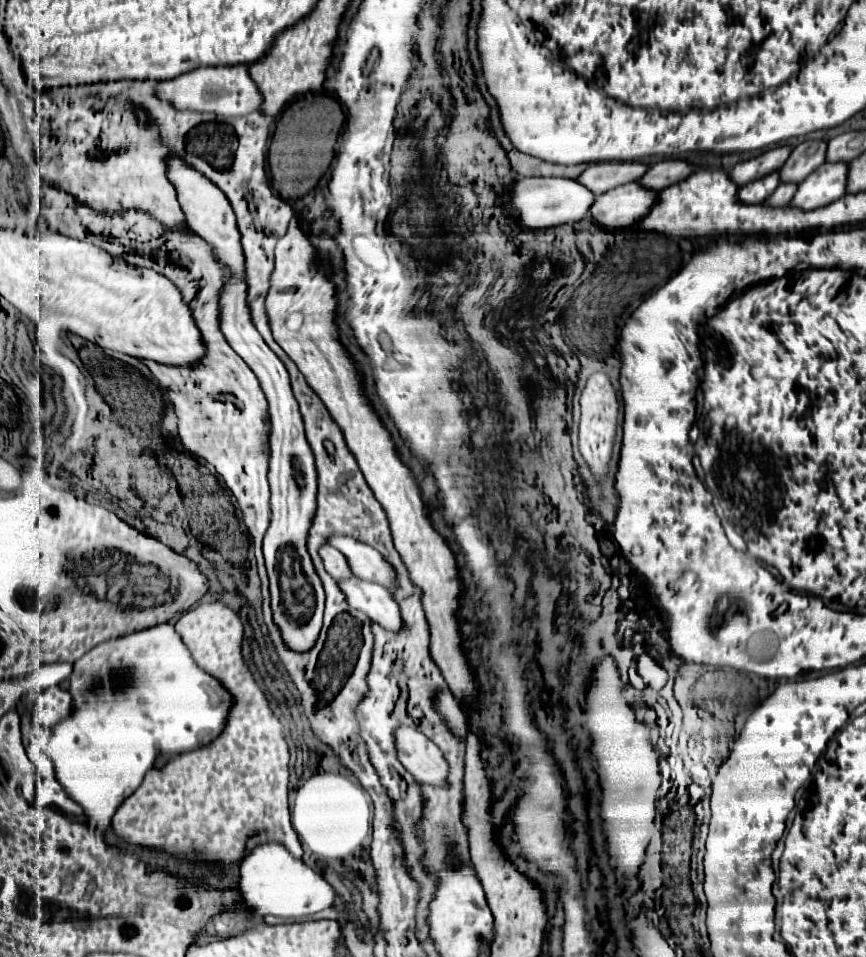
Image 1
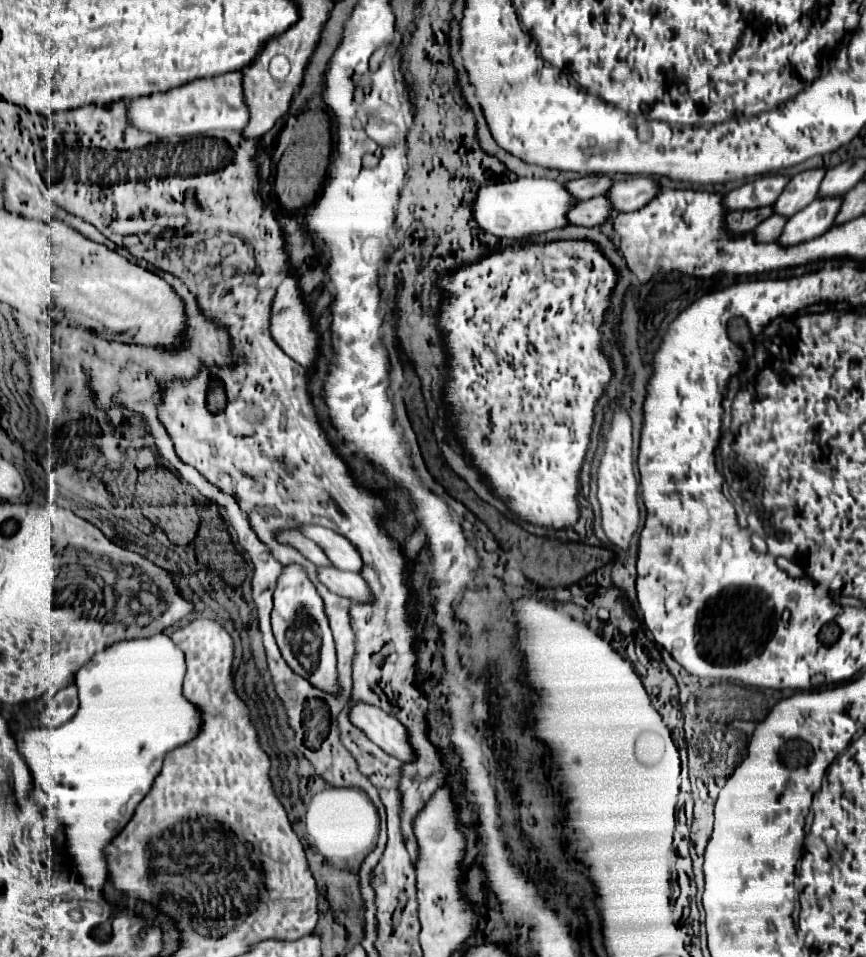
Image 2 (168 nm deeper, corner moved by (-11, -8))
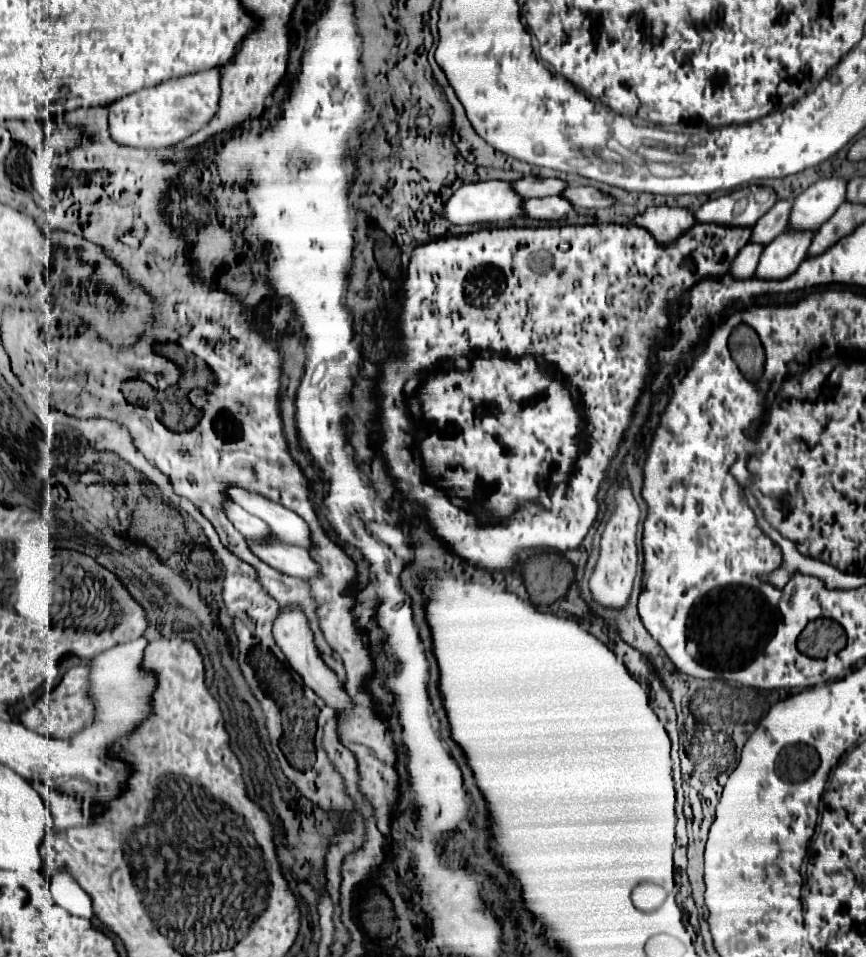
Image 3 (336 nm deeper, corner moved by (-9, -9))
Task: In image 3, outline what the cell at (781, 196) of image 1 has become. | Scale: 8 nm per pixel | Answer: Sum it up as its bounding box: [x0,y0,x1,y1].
[730,243,762,279]

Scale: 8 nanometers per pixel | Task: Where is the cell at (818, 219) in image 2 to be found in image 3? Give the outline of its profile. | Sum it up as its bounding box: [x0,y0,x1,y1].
[754,231,814,281]

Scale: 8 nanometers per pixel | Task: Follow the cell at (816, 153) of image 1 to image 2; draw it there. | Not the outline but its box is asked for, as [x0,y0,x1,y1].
[774,166,826,216]

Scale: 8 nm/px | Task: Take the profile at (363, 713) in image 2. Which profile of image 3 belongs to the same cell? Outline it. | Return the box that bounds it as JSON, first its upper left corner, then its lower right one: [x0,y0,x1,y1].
[274,607,344,711]

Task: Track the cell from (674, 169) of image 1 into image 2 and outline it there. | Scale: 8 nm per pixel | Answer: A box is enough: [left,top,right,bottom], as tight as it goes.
[608,176,660,212]

